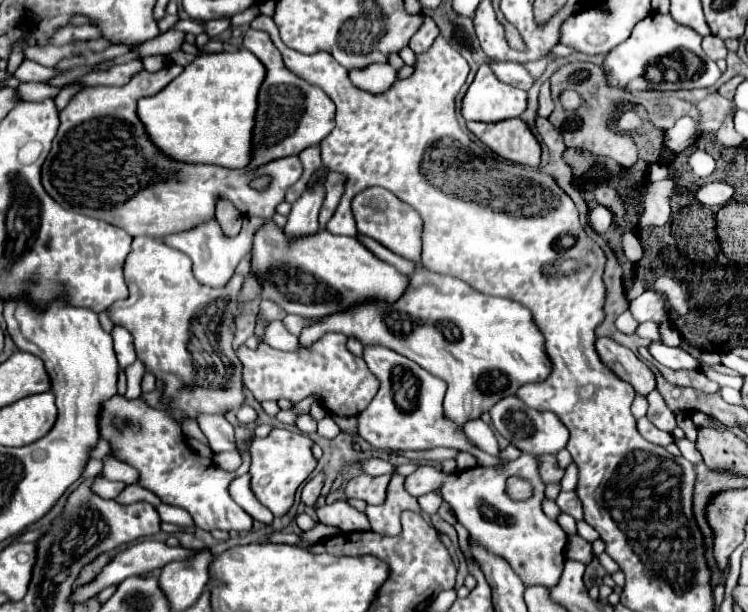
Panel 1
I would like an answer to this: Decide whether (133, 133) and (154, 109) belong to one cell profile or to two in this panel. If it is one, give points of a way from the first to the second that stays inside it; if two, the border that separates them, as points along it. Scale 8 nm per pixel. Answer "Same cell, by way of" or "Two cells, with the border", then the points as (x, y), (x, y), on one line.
Two cells, with the border (168, 85), (155, 96), (146, 96), (137, 101), (138, 118), (142, 122), (143, 127), (145, 127), (150, 142), (153, 142), (154, 146), (158, 147)

